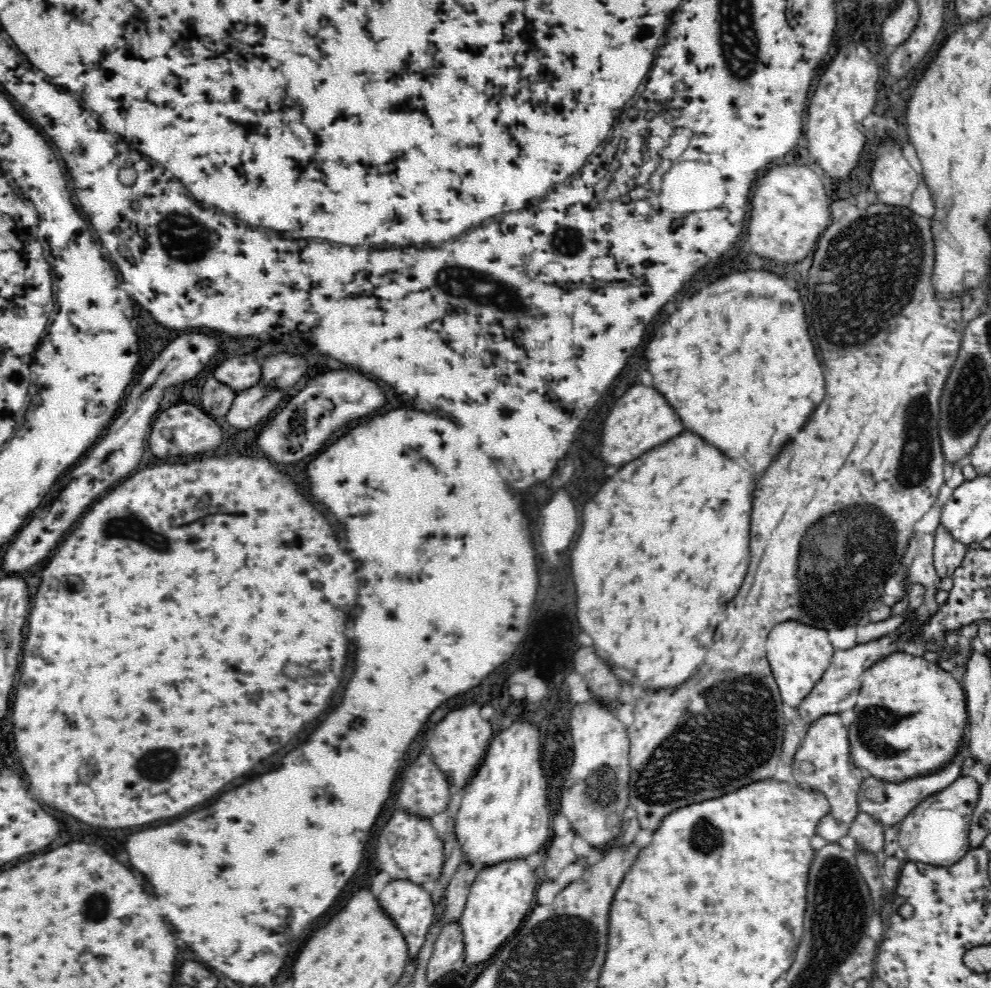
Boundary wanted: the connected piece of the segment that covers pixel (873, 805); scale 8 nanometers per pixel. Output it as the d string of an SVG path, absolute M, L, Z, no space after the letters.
M967 728L965 729L964 740L958 748L958 752L954 754L954 758L950 760L950 766L946 768L938 768L934 770L934 774L924 774L924 776L906 777L902 782L888 782L887 780L880 780L879 777L871 776L862 781L858 794L859 810L870 814L876 820L882 822L884 826L890 824L898 824L906 814L912 809L916 808L918 804L922 803L930 795L945 790L957 778L962 776L962 766L964 760L967 758Z

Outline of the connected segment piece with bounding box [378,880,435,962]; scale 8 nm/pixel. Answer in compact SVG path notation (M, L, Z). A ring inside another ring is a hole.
M396 880L396 882L390 882L390 884L378 894L378 900L380 900L382 908L394 918L394 922L398 924L400 932L404 934L404 938L406 938L406 942L408 942L408 954L412 954L412 956L410 956L407 961L414 962L424 941L426 941L429 928L435 916L435 905L434 901L432 901L430 887L416 884L409 880Z

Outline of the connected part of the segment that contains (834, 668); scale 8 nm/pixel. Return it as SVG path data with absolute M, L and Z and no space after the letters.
M894 631L893 633L880 637L875 641L854 645L852 648L849 648L849 650L838 650L834 652L828 670L824 672L820 681L816 682L812 691L802 698L802 702L794 707L799 715L799 720L796 722L786 722L784 729L784 750L782 756L788 764L793 763L793 756L801 744L801 737L797 731L797 726L810 726L820 717L832 714L839 716L842 712L854 708L860 692L860 682L863 682L862 678L864 678L864 672L867 672L868 668L871 668L877 661L880 661L880 658L885 658L890 654L902 651L904 643L902 643L902 641L900 641L896 636L898 636L898 633Z

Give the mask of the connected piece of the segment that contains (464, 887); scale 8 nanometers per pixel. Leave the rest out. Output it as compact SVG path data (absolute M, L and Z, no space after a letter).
M462 858L462 862L457 866L445 888L447 890L447 897L445 898L447 904L445 910L446 923L461 918L470 892L470 886L472 886L477 872L478 868L475 864L471 864L469 860Z

